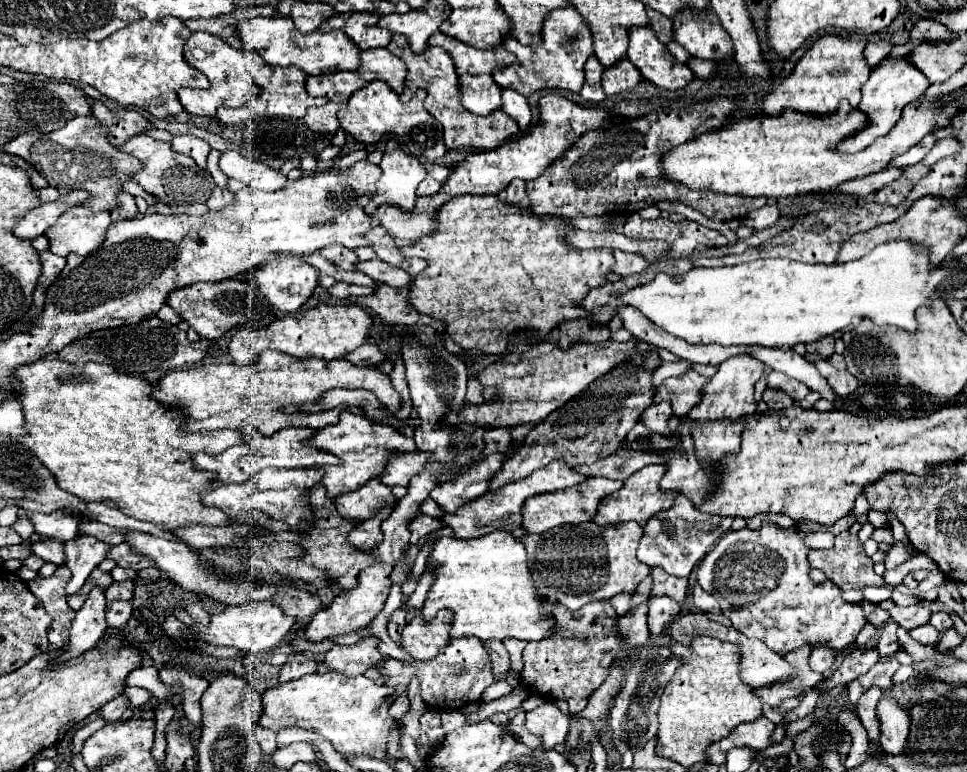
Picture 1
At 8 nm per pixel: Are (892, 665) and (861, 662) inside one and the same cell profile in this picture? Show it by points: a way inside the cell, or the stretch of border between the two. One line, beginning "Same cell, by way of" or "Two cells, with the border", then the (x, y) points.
Two cells, with the border (847, 686), (851, 681), (857, 679), (859, 675), (869, 672), (870, 668), (874, 667), (874, 664), (877, 664), (880, 661)

